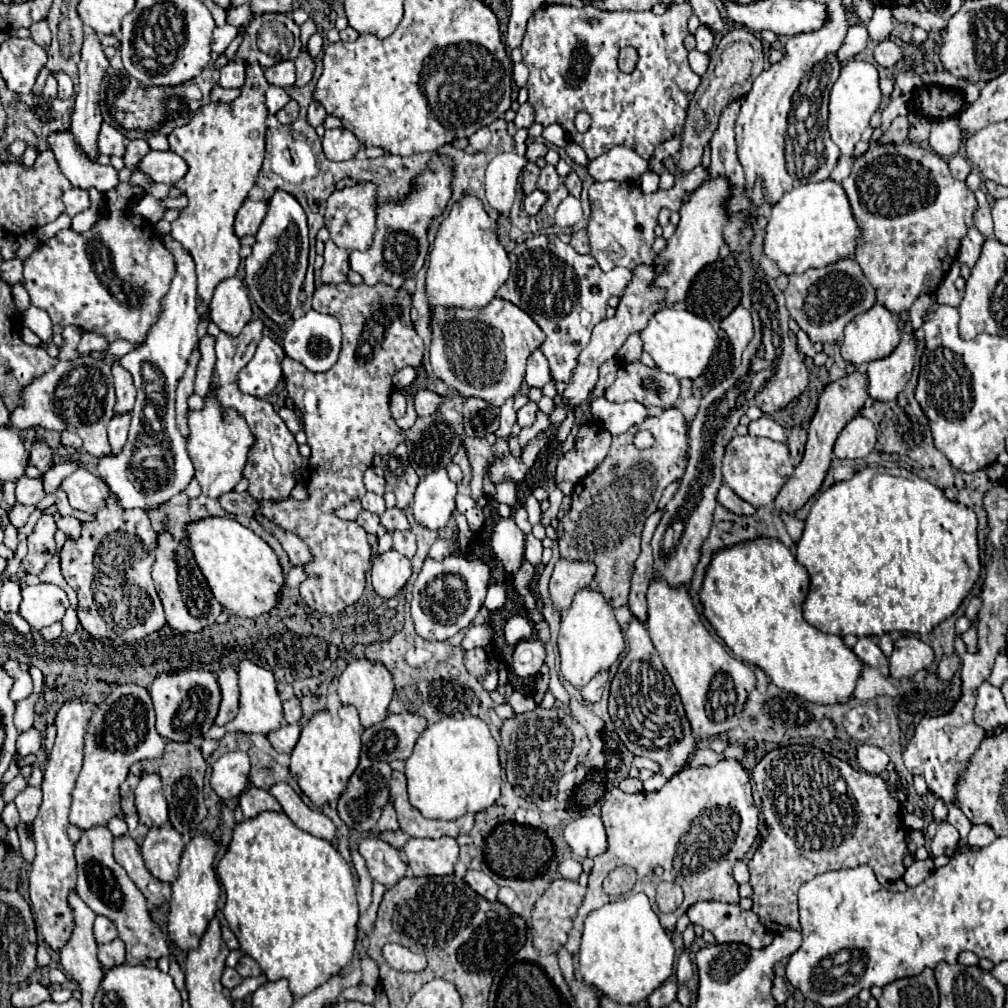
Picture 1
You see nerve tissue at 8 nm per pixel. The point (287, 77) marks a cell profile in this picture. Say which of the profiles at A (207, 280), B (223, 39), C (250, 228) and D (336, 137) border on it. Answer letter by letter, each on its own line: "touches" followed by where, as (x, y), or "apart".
A: touches (265, 77)
B: apart
C: apart
D: apart

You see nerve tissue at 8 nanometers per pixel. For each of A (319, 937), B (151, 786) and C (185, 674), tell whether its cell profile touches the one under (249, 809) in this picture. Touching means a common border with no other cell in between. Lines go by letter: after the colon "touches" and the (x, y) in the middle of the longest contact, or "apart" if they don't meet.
A: touches (263, 811)
B: apart
C: apart

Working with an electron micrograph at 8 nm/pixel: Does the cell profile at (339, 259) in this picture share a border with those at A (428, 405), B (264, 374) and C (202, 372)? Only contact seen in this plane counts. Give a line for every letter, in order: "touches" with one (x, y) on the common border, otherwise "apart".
A: apart
B: apart
C: apart

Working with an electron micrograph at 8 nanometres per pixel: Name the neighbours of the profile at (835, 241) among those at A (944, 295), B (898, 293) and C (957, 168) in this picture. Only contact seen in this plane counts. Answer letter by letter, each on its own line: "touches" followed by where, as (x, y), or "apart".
A: apart
B: touches (854, 217)
C: apart

